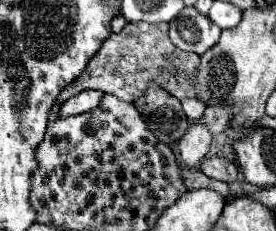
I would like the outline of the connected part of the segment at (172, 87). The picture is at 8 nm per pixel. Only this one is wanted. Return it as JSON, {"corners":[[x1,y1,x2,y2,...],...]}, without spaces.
{"corners":[[127,23,121,33,111,33,97,55,87,63,85,71,57,97,57,103,65,103,67,99,75,97,83,89,97,89,103,93,113,93,123,101,137,101,147,85,155,83,175,95,177,99,195,97,193,91,193,73,199,65,199,55,185,53,177,49,169,39,169,25,160,23,147,25,147,23]]}

